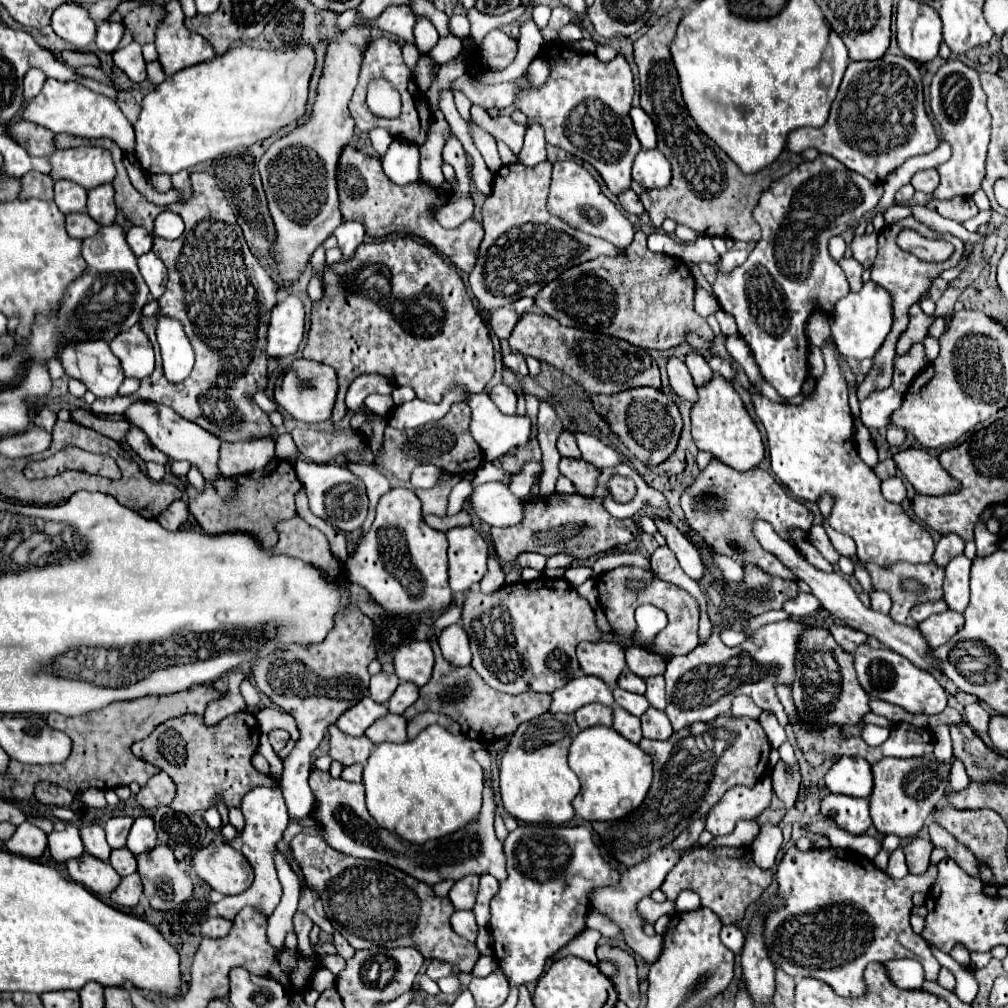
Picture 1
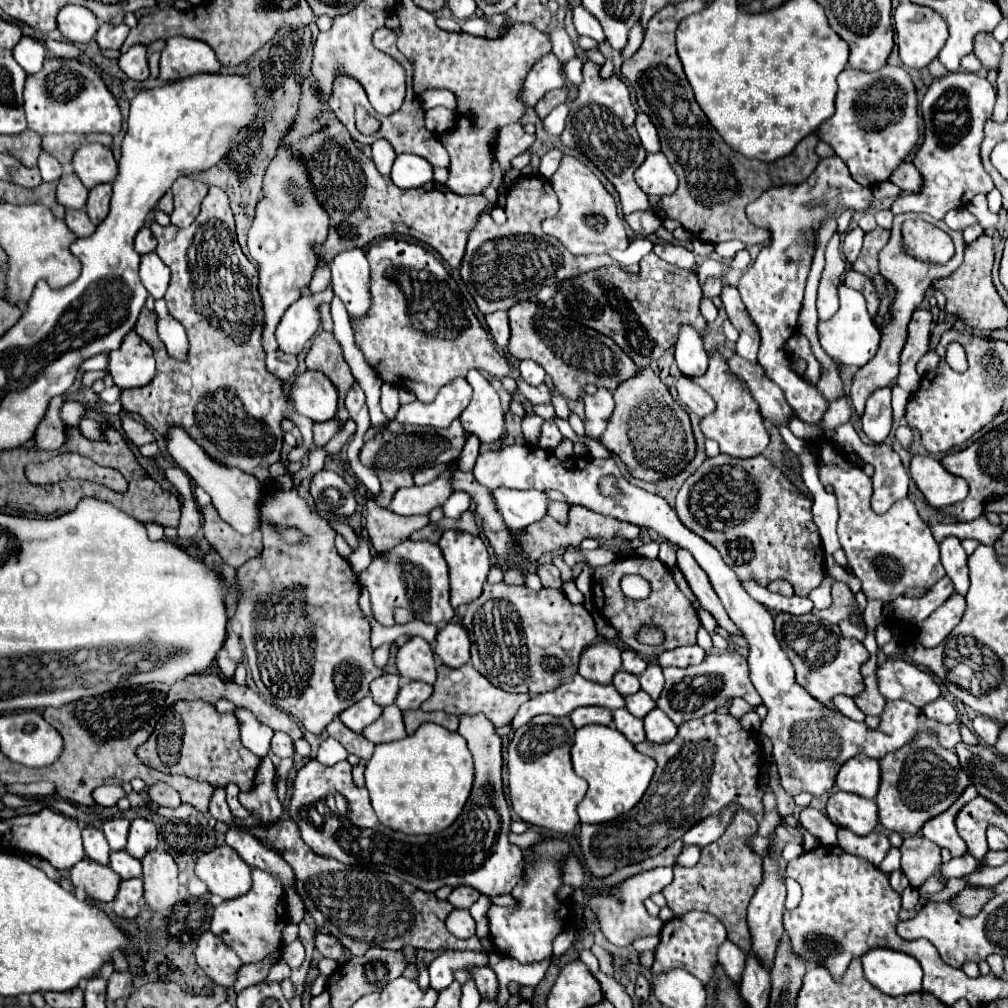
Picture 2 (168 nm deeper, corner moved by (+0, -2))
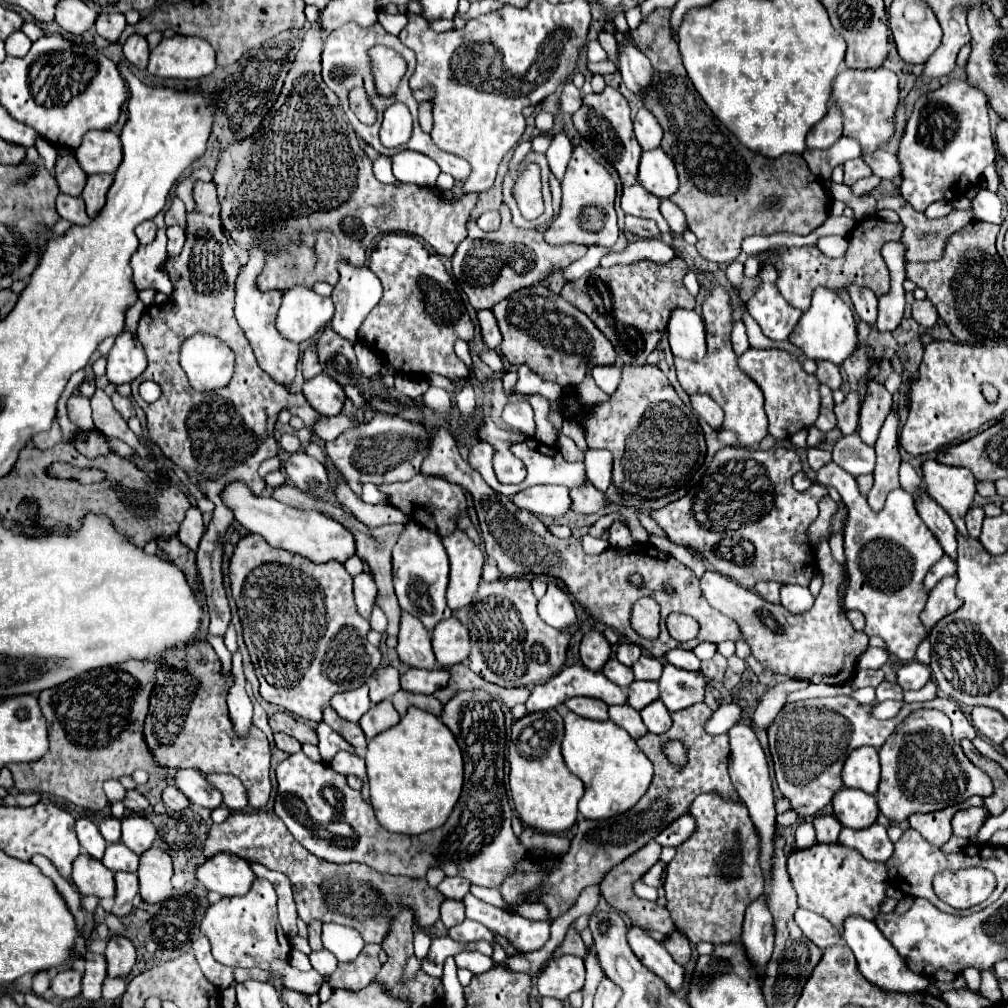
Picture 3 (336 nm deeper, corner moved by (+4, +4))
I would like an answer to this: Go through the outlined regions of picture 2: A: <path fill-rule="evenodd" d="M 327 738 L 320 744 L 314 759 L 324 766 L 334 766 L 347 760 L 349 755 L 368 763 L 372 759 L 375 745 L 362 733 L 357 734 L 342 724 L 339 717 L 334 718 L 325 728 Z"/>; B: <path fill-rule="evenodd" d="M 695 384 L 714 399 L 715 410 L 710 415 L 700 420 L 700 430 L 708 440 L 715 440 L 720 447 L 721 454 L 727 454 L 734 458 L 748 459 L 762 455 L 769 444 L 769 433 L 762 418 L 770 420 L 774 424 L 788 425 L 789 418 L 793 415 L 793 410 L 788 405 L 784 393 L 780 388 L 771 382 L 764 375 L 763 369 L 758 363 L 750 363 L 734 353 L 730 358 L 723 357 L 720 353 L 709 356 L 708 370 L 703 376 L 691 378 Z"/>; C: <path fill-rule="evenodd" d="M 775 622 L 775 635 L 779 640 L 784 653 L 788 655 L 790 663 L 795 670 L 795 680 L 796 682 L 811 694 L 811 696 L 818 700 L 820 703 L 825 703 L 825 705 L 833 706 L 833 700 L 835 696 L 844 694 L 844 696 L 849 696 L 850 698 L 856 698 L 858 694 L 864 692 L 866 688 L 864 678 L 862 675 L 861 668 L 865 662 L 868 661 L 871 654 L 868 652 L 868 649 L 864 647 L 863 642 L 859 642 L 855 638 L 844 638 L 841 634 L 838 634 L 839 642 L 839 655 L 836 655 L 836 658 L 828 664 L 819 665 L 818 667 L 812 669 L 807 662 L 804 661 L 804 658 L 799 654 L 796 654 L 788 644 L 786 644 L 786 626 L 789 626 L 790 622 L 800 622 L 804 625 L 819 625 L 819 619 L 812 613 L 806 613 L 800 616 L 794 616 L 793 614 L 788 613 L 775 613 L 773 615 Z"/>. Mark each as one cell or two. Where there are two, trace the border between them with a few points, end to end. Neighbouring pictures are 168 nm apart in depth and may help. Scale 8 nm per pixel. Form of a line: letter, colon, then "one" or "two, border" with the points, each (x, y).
A: two, border (327, 737), (333, 737), (349, 754)
B: two, border (727, 359), (728, 368), (747, 387), (747, 391), (763, 416)
C: one

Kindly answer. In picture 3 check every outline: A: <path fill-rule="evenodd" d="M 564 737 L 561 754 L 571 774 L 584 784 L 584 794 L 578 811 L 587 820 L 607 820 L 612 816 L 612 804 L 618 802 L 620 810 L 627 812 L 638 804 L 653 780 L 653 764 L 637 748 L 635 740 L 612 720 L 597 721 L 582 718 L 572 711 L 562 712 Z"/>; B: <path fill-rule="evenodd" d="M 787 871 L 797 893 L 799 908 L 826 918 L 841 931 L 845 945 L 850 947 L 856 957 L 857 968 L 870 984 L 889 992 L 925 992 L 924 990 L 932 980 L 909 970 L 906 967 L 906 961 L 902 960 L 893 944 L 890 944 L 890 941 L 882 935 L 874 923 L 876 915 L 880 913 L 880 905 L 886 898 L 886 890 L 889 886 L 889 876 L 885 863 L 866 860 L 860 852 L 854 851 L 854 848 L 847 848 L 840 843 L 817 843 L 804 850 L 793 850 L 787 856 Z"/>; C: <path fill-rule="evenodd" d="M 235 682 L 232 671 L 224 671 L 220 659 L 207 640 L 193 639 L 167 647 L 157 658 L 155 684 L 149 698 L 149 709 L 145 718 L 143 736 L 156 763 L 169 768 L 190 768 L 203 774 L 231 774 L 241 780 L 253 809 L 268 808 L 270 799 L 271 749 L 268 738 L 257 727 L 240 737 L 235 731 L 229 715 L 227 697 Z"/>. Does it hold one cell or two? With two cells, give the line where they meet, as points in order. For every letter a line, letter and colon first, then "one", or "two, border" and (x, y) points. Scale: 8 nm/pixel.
A: one
B: two, border (873, 921), (862, 915), (852, 914), (842, 923), (841, 930)
C: one

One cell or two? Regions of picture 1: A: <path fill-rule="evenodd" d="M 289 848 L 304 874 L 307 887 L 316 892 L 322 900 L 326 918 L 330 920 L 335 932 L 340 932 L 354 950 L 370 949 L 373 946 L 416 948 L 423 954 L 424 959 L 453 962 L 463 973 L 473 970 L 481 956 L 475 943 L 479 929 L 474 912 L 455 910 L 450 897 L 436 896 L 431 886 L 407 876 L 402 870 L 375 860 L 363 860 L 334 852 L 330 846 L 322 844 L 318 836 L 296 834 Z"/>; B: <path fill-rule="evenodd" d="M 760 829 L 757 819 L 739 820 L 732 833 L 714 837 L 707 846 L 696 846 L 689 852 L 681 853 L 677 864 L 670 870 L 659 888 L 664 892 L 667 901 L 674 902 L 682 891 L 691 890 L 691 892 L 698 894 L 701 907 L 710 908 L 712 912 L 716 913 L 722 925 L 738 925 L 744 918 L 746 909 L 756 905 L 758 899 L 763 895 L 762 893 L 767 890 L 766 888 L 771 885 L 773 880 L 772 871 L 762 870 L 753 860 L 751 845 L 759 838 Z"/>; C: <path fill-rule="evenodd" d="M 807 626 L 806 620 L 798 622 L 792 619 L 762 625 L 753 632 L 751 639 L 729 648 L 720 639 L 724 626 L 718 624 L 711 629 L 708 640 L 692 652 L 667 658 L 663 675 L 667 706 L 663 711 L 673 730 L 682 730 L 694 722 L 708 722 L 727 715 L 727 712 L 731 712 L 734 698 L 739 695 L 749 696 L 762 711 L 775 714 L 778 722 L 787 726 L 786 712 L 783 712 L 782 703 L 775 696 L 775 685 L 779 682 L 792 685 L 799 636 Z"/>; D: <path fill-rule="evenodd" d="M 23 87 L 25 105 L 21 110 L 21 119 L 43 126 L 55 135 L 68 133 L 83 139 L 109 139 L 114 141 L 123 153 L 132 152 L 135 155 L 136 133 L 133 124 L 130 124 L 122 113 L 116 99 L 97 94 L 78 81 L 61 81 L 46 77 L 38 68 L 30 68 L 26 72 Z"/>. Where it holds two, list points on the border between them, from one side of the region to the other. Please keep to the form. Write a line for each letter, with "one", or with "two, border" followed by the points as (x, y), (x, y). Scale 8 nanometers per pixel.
A: two, border (455, 910), (449, 917), (451, 927), (465, 939), (474, 942)
B: two, border (710, 844), (730, 846), (750, 847)
C: one
D: two, border (47, 77), (39, 91), (25, 101)

